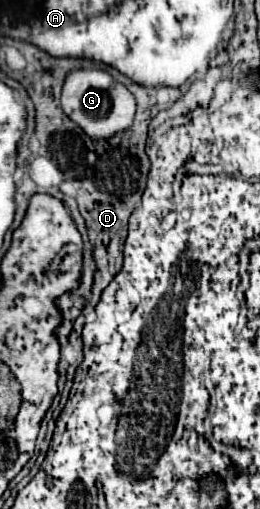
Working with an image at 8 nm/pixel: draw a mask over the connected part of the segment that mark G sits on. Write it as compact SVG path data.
M76 69L68 73L62 87L62 111L82 127L82 131L94 141L104 141L132 125L136 101L134 95L106 71L100 69Z

